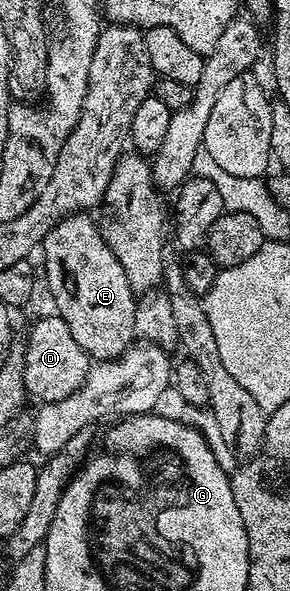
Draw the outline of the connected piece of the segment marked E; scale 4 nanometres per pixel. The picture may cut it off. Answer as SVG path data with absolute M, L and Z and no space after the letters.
M79 213L64 217L44 237L41 255L46 266L46 287L54 298L53 310L72 329L80 349L94 361L124 354L136 339L134 318L138 299L124 273L124 265L108 249L95 216Z

